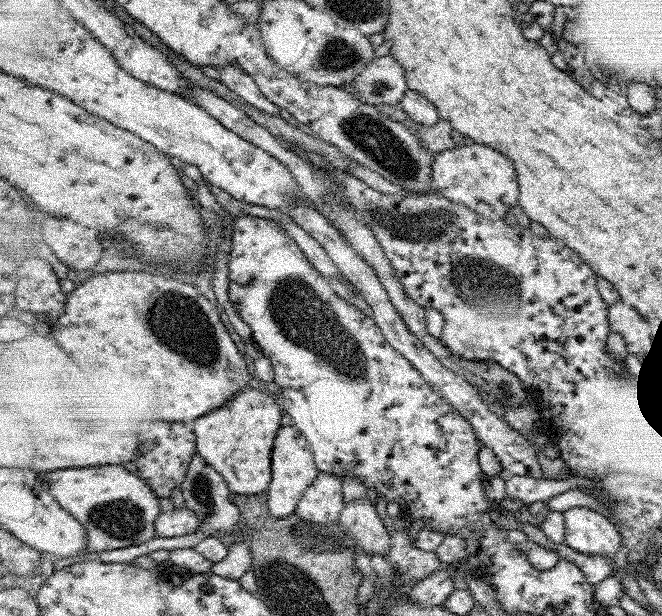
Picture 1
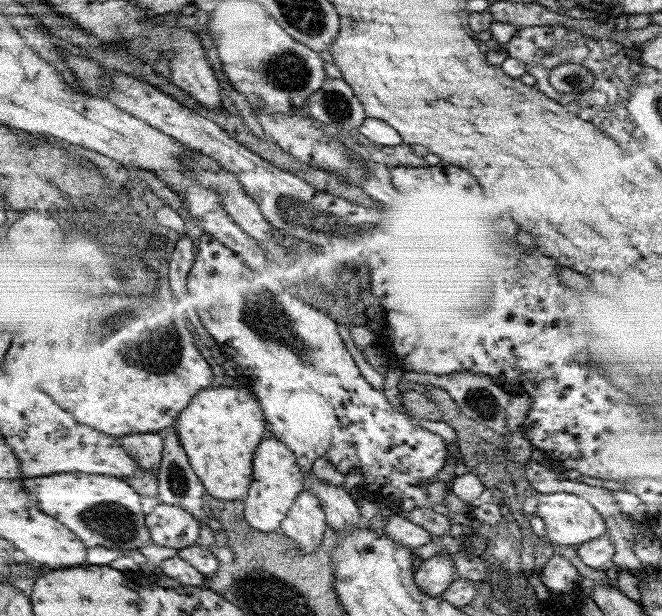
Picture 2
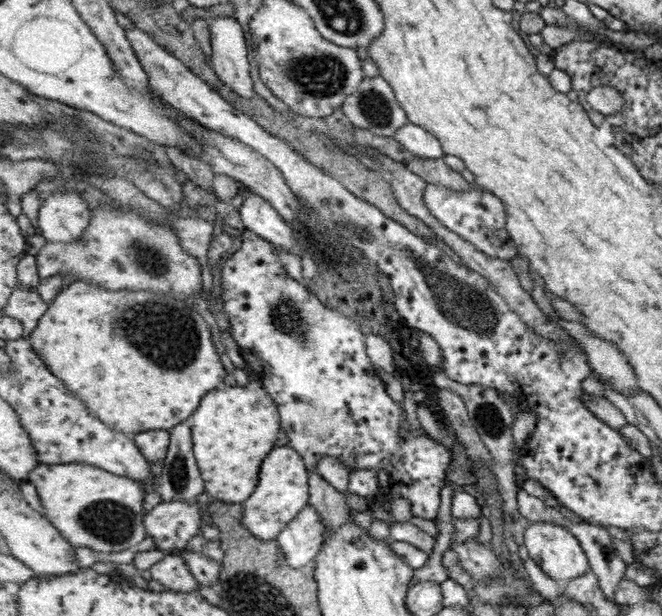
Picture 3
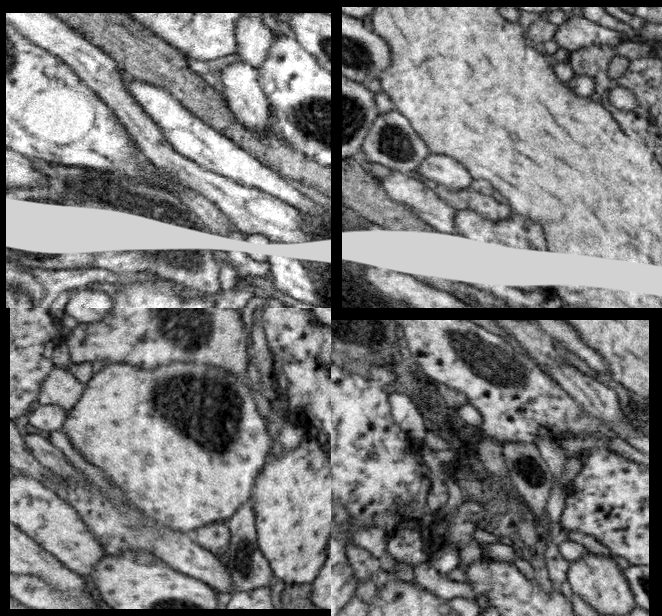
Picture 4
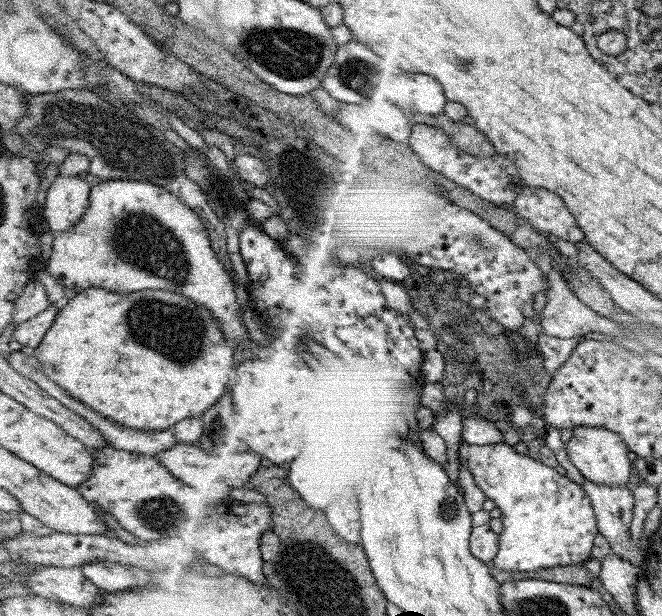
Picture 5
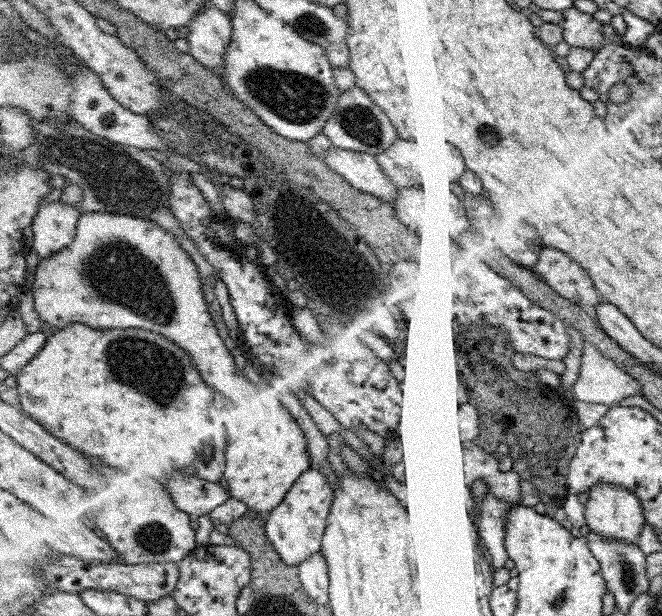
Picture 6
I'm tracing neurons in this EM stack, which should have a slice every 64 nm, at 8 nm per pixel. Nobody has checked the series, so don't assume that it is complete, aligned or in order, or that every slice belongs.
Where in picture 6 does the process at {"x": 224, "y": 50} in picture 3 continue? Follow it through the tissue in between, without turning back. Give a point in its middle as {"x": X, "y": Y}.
{"x": 211, "y": 34}

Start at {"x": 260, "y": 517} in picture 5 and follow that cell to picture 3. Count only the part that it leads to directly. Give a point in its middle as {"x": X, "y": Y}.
{"x": 173, "y": 572}

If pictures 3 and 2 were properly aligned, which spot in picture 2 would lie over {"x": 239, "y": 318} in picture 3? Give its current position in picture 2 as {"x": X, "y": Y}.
{"x": 213, "y": 315}

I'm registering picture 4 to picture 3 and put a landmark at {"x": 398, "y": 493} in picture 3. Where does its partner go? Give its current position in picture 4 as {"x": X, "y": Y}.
{"x": 442, "y": 553}

